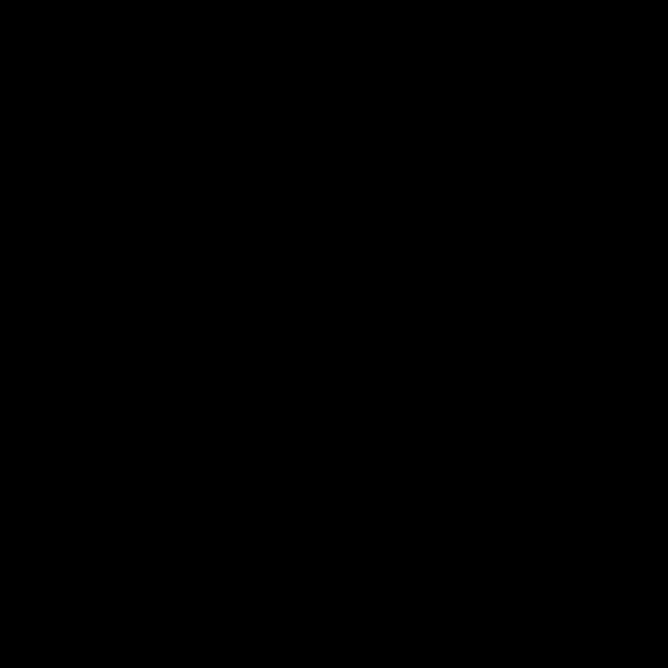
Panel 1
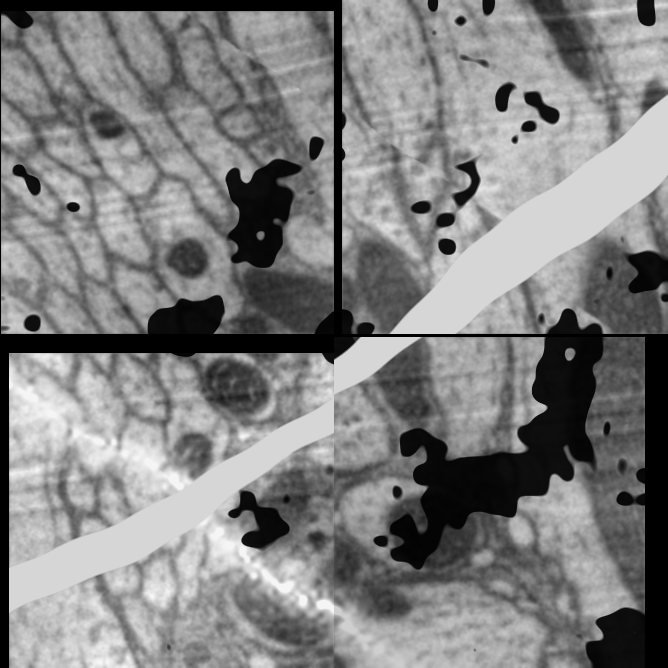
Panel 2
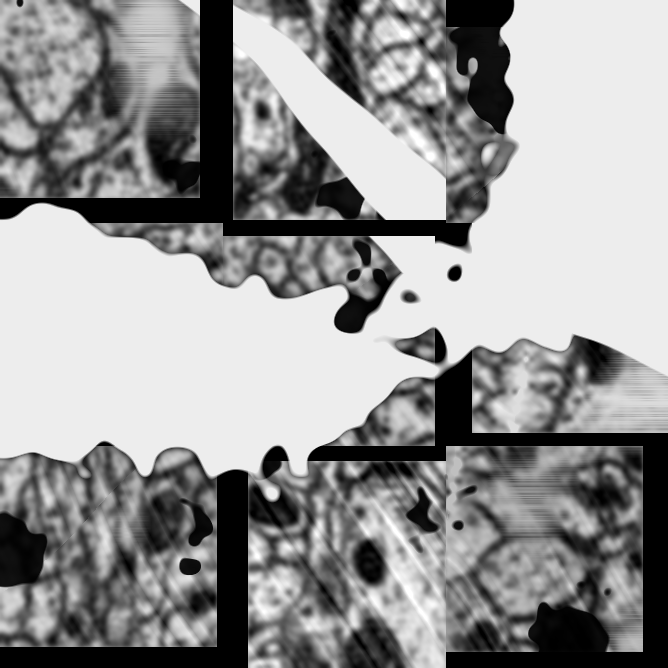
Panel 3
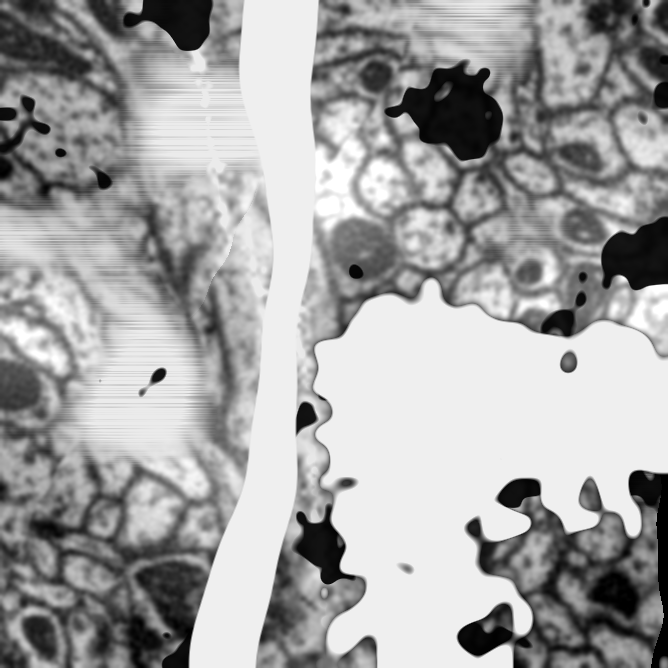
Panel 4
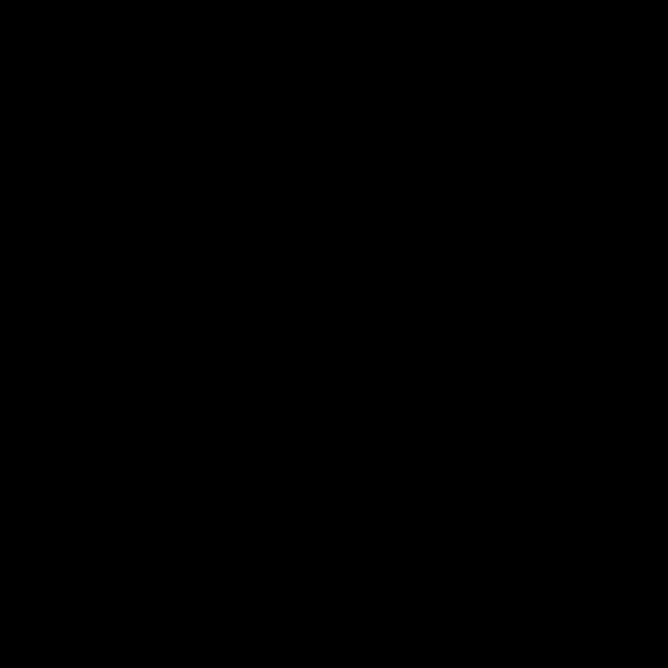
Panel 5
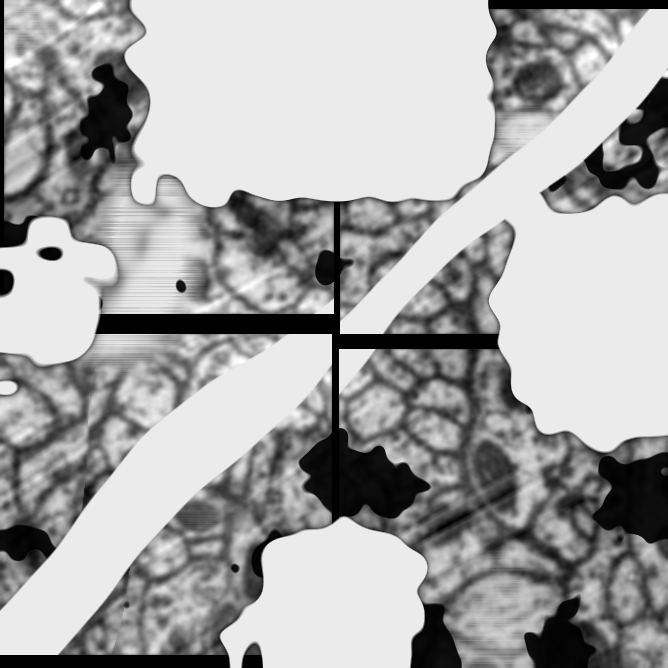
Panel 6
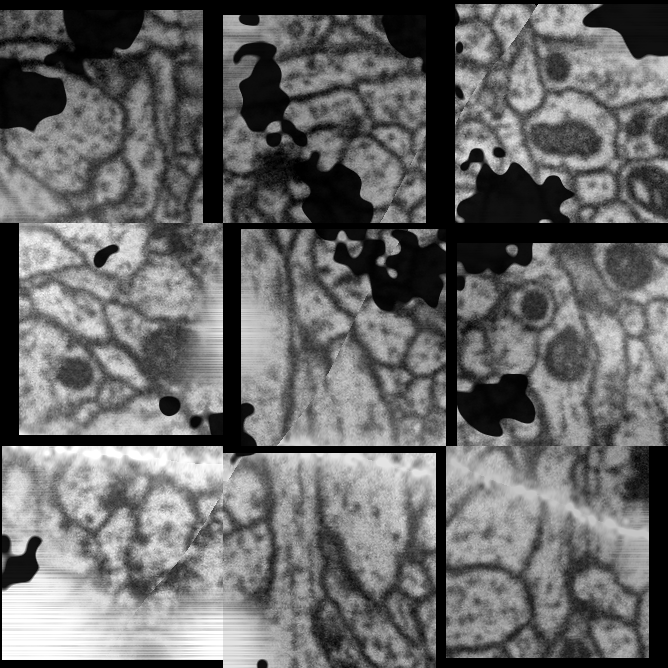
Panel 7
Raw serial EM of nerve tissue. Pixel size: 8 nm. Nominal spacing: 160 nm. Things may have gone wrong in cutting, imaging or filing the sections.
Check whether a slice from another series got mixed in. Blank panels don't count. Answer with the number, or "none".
2

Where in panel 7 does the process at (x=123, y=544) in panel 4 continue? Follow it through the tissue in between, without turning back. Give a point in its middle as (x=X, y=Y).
(x=244, y=494)

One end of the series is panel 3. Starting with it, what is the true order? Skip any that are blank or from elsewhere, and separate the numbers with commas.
3, 6, 7, 4

